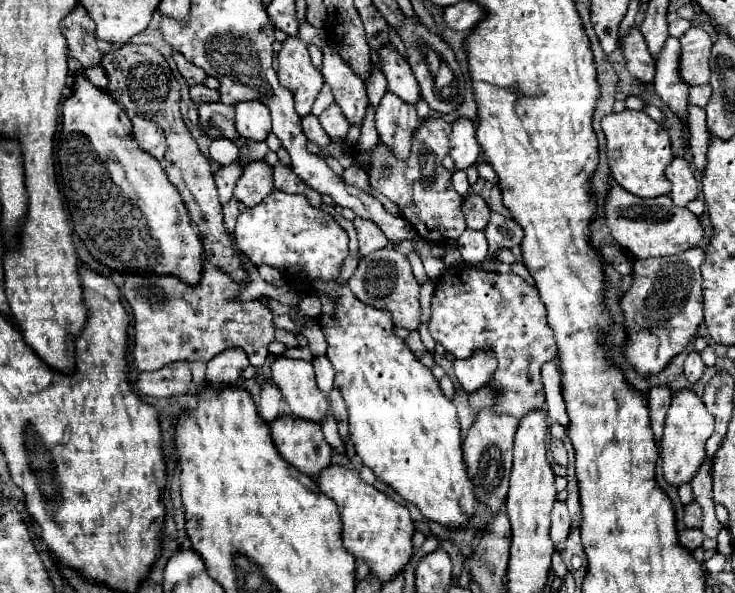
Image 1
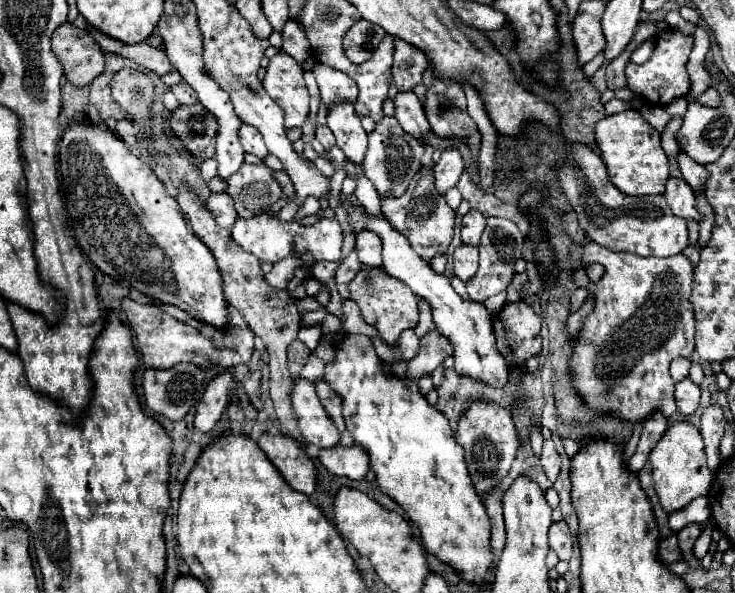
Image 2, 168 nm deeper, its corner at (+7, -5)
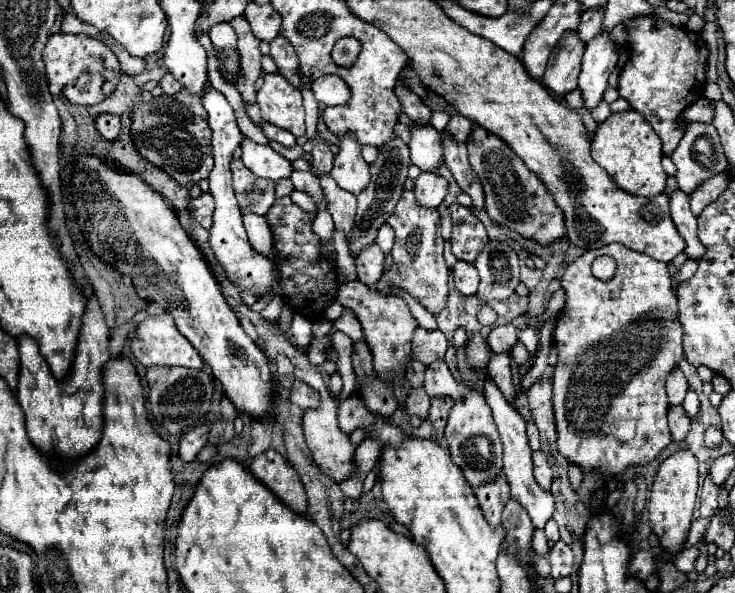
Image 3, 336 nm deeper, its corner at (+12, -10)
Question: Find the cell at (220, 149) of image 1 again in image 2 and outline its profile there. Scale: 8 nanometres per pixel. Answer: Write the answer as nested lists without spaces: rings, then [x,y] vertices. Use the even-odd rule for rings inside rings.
[[[207,158],[201,162],[201,176],[205,182],[209,182],[213,176],[217,176],[217,160],[215,158]]]

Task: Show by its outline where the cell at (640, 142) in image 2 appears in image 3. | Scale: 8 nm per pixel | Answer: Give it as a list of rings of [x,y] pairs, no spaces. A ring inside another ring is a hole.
[[[634,109],[612,113],[602,125],[598,125],[592,137],[592,159],[604,167],[620,189],[640,195],[654,197],[666,187],[666,173],[662,169],[662,141],[652,125]]]

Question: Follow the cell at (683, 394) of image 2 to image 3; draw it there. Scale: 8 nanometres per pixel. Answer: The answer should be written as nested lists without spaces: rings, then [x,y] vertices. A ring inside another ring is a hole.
[[[680,405],[670,407],[670,411],[668,411],[668,427],[670,427],[672,441],[684,441],[684,437],[688,435],[690,419],[688,419],[688,415],[684,413],[684,409]]]

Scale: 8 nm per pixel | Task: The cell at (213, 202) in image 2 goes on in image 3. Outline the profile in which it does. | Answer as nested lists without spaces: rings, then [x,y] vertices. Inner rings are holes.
[[[202,193],[198,199],[190,201],[190,213],[192,217],[204,227],[212,227],[212,213],[214,213],[214,199],[210,193]]]

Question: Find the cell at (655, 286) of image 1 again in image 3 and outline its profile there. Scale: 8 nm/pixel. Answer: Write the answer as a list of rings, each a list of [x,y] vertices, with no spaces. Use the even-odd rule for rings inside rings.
[[[610,243],[602,249],[596,249],[596,251],[586,251],[582,257],[578,257],[574,263],[570,263],[564,271],[564,277],[562,277],[562,287],[566,291],[566,305],[564,309],[560,311],[558,319],[556,319],[556,329],[554,329],[554,345],[558,349],[558,361],[554,365],[554,377],[552,377],[552,403],[554,403],[554,421],[556,421],[556,431],[558,431],[558,453],[572,465],[578,465],[580,469],[596,469],[600,471],[600,475],[604,479],[608,477],[616,477],[620,473],[624,473],[628,467],[644,467],[648,465],[650,461],[654,461],[664,449],[666,445],[670,443],[670,431],[668,431],[668,423],[666,423],[666,413],[668,413],[668,397],[666,397],[666,387],[664,387],[664,381],[666,381],[666,375],[676,369],[678,361],[682,359],[682,327],[680,327],[680,321],[676,319],[676,295],[674,295],[674,289],[672,289],[672,277],[668,273],[668,265],[662,263],[662,261],[656,261],[644,253],[638,253],[638,251],[632,251],[620,243]],[[598,255],[610,255],[616,259],[616,275],[610,279],[610,281],[600,281],[592,275],[590,267],[592,267],[592,261],[598,257]]]

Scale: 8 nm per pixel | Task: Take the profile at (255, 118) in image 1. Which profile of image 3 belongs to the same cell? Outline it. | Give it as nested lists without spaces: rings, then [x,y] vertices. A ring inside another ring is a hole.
[[[252,139],[242,141],[242,161],[258,177],[264,179],[286,179],[292,173],[292,163],[278,155],[270,145],[254,143]]]

